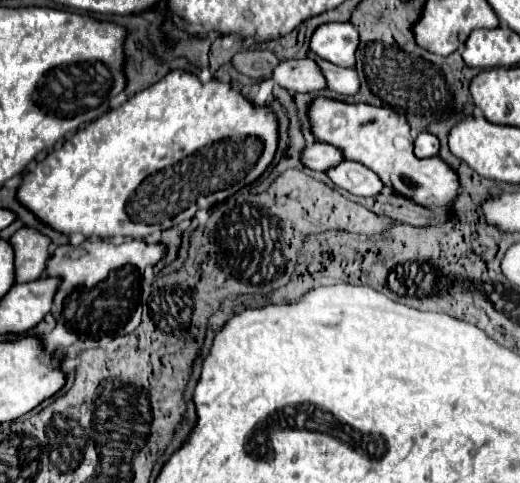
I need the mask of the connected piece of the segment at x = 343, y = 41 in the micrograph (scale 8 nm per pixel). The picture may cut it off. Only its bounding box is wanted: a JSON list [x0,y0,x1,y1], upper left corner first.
[309,22,359,68]

